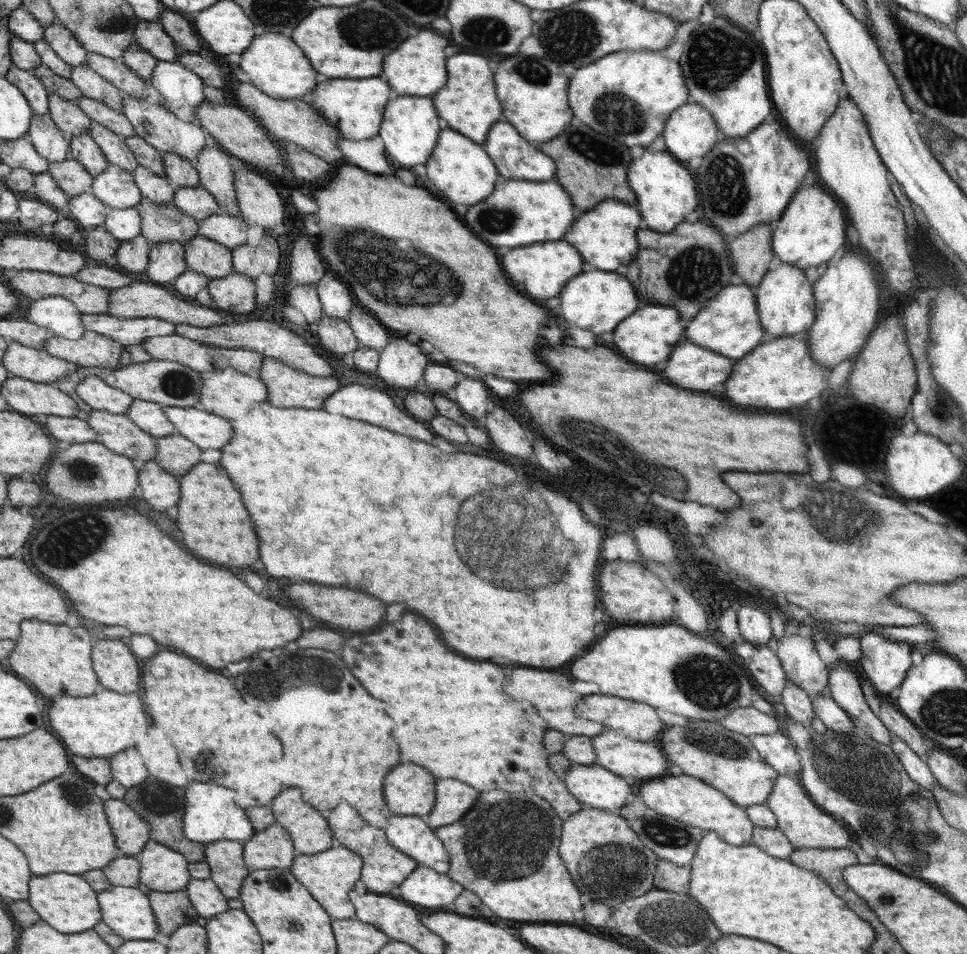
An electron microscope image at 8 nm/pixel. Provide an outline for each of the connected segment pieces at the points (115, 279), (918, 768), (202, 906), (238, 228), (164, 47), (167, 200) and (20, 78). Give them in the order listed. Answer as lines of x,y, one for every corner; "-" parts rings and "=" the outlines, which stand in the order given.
91,263
84,267
82,271
76,272
74,277
76,280
84,281
86,284
112,289
120,288
142,279
131,273
119,270
117,267
102,266
95,263
=
892,734
891,746
898,755
899,761
903,764
908,776
926,790
932,790
935,785
935,778
927,765
926,760
918,756
902,739
=
192,878
184,891
190,897
196,912
202,918
214,918
217,914
230,909
228,907
228,898
225,897
221,888
216,886
212,879
200,880
=
217,213
199,222
198,234
233,249
246,244
248,227
240,216
232,217
=
140,19
136,24
134,42
159,61
176,63
180,54
175,42
164,32
159,22
=
138,166
132,174
135,183
142,190
143,198
149,199
156,205
168,205
174,201
175,190
168,184
166,176
158,176
143,166
=
15,65
6,77
23,89
24,96
27,97
35,114
46,114
50,111
51,92
35,73

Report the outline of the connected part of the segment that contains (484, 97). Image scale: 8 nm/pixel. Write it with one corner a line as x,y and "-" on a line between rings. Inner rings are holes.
478,54
449,56
447,83
431,95
444,127
463,133
481,145
487,140
491,127
505,120
503,105
497,92
494,92
494,80
488,62
490,62
488,58

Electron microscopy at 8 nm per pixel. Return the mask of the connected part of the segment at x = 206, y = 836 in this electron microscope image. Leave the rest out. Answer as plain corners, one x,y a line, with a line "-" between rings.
191,782
183,790
185,810
183,814
183,831
188,840
200,843
213,843
219,840
236,840
246,842
256,834
254,825
247,816
247,810
236,805
235,792
230,788
218,786
216,783
202,784

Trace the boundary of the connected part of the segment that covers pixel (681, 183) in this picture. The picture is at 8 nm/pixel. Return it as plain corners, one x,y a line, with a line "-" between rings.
646,150
642,158
634,160
627,172
627,179
631,188
635,190
636,197
639,198
637,208
643,214
644,224
648,222
650,230
669,233
678,227
684,216
692,212
698,206
698,192
696,192
696,182
680,162
674,160
674,156
666,152

